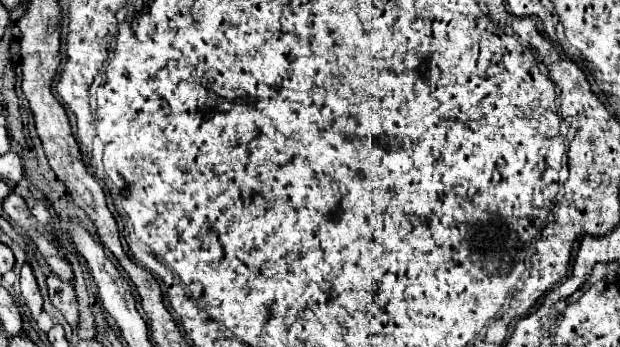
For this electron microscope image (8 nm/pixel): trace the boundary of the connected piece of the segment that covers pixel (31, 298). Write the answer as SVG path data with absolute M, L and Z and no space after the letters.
M28 263L22 265L22 271L20 271L20 291L22 291L22 297L32 313L34 319L38 319L40 311L42 311L42 295L40 295L40 289L38 289L38 283L34 279L34 273L30 269Z

